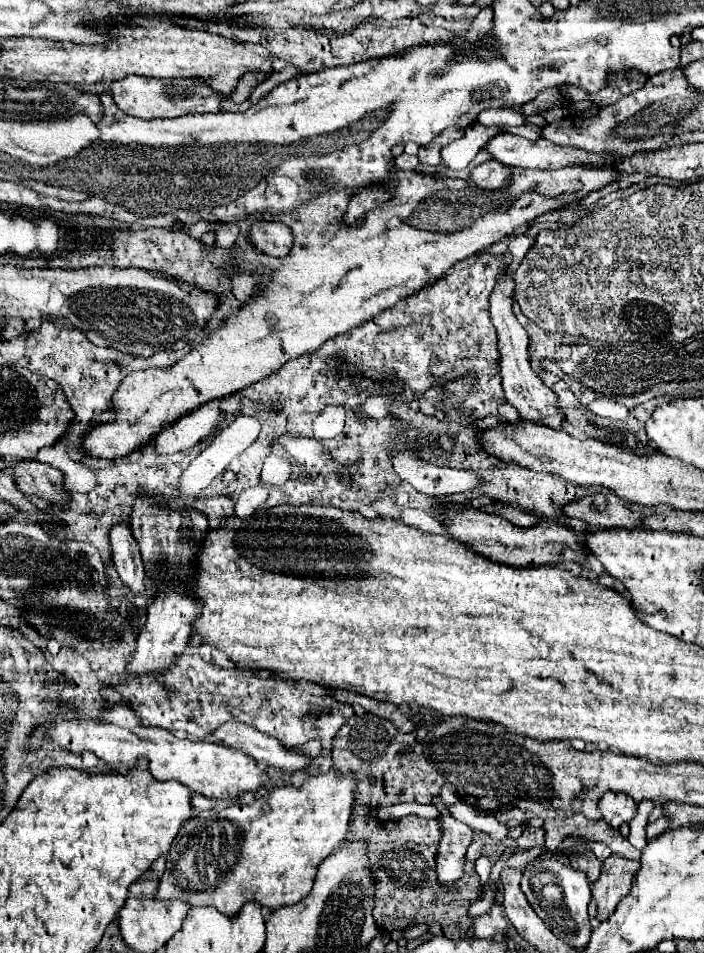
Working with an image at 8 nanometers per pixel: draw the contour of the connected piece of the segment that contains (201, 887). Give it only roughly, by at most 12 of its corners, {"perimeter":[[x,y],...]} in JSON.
{"perimeter":[[354,774],[188,820],[156,898],[300,902],[346,838]]}

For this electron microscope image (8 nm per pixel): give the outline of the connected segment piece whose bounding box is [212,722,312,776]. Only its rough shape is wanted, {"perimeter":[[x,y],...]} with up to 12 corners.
{"perimeter":[[242,722],[212,732],[220,744],[288,776],[306,770],[308,756],[286,750]]}

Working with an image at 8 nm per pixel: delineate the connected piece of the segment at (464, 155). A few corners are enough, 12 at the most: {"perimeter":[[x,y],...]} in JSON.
{"perimeter":[[478,122],[440,152],[452,170],[466,168],[500,128]]}

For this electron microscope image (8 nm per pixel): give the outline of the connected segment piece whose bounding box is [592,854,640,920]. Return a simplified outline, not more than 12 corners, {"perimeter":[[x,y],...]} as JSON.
{"perimeter":[[612,854],[592,884],[598,920],[630,892],[640,862]]}

